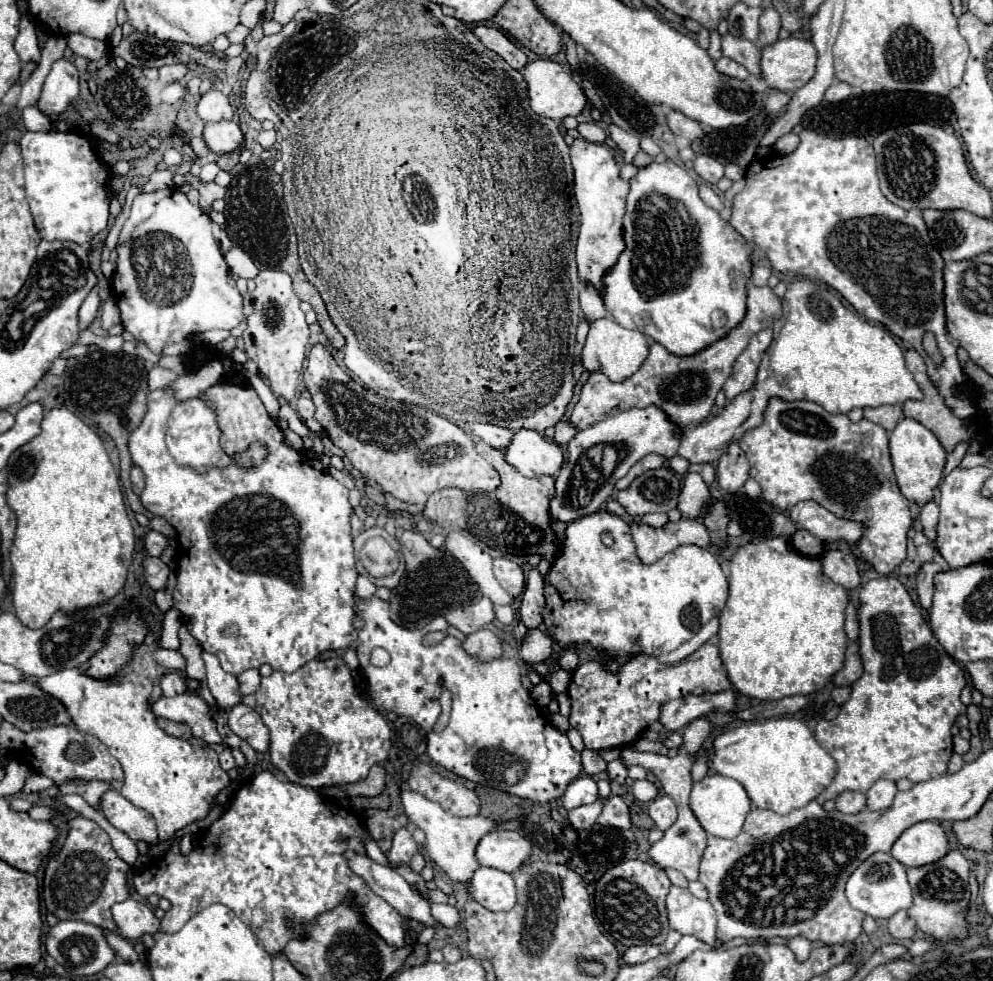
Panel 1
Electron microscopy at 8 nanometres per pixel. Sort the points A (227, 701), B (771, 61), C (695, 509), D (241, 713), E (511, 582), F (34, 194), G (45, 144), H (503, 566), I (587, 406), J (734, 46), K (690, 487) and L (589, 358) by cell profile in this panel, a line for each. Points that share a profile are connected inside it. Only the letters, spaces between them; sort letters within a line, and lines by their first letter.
A
B
C K
D
E H
F G
I
J
L

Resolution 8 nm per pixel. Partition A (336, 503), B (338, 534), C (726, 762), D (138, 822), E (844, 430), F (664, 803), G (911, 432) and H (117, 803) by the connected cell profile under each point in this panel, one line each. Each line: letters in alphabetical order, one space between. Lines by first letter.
A B
C
D H
E
F
G

